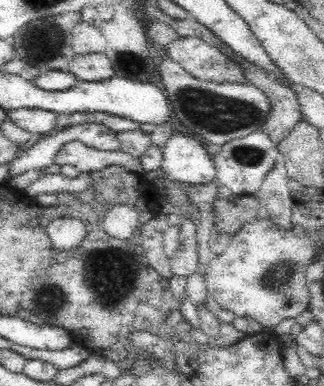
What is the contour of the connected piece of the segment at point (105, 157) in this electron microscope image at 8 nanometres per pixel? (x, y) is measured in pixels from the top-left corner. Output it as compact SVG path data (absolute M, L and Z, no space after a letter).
M70 141L56 152L54 163L73 165L79 173L99 171L109 165L122 165L131 171L141 174L140 159L124 151L101 151L87 147L81 141Z

